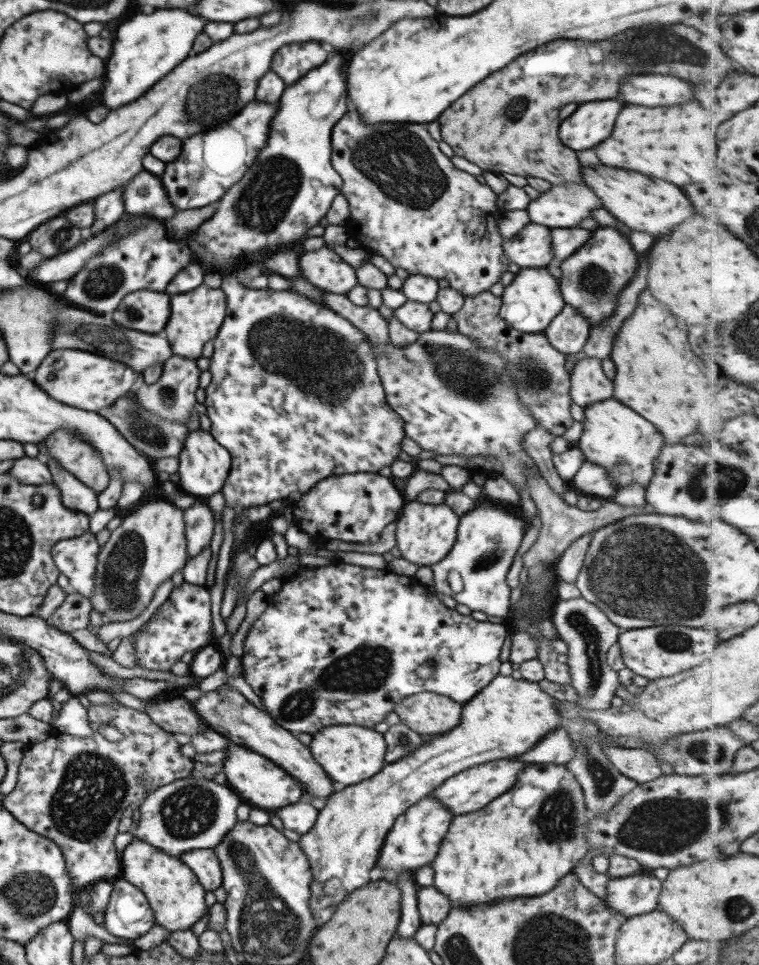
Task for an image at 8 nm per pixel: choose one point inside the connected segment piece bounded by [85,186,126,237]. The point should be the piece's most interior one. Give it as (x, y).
(109, 208)

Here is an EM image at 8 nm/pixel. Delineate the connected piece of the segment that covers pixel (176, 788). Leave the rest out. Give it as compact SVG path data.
M203 779L176 780L144 798L139 806L138 827L132 833L138 840L144 840L173 857L189 850L213 849L236 825L239 804L238 794L228 784Z

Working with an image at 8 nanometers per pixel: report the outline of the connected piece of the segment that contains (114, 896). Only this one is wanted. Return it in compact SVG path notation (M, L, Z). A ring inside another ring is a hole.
M119 877L114 880L102 926L112 936L134 941L156 924L145 894L130 881Z

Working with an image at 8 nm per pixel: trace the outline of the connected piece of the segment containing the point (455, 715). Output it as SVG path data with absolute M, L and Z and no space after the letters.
M419 692L402 699L393 712L419 735L438 736L460 724L462 708L448 696Z

